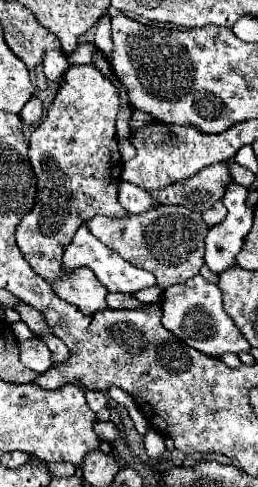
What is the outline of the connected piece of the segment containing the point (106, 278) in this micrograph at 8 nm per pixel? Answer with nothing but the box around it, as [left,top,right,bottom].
[62,223,156,294]

